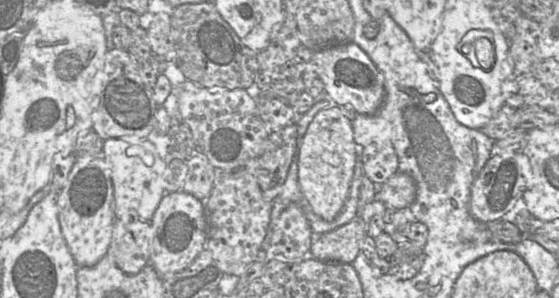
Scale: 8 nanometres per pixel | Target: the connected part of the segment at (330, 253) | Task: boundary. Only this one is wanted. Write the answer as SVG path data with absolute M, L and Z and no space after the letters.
M361 215L353 218L349 223L332 231L318 234L312 232L312 245L309 256L320 261L331 261L351 264L360 253L361 241L366 236L367 223Z

